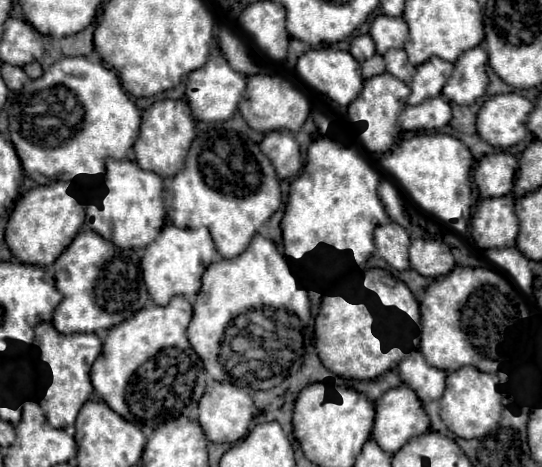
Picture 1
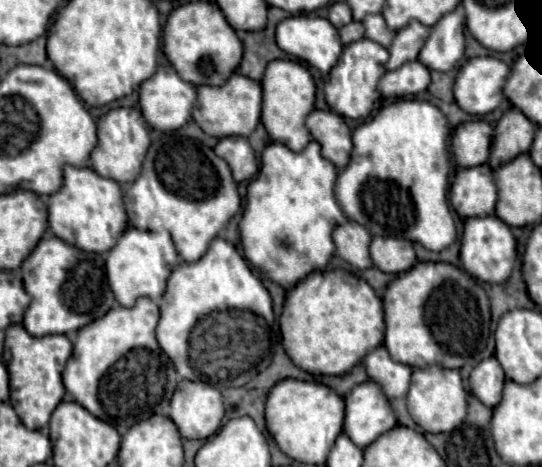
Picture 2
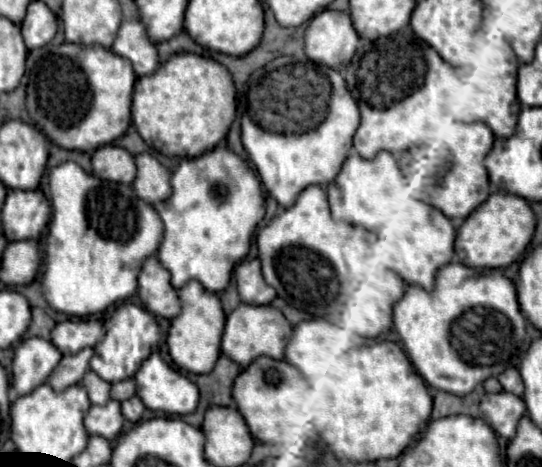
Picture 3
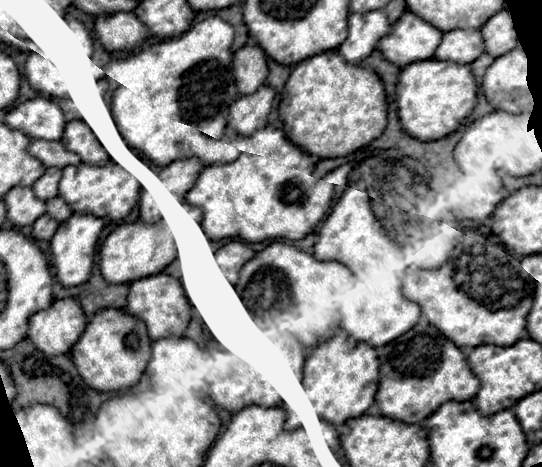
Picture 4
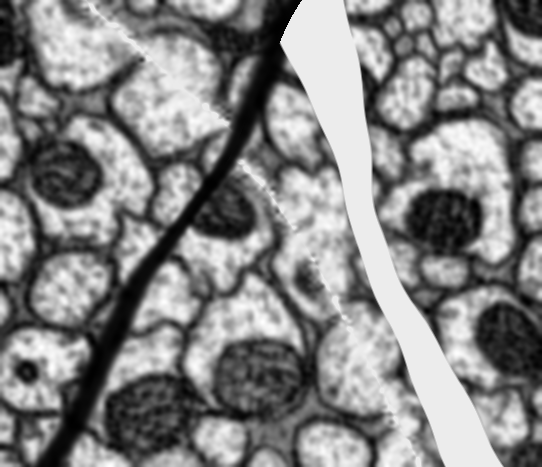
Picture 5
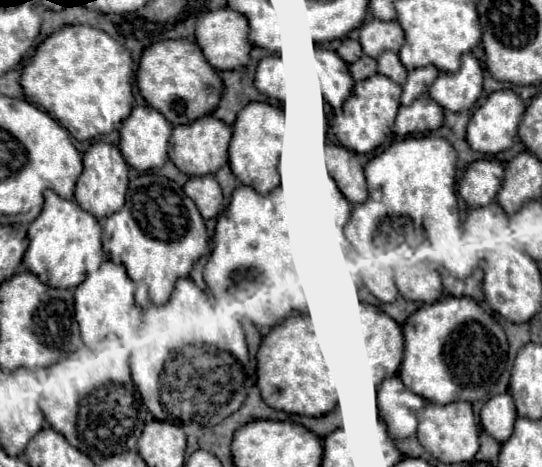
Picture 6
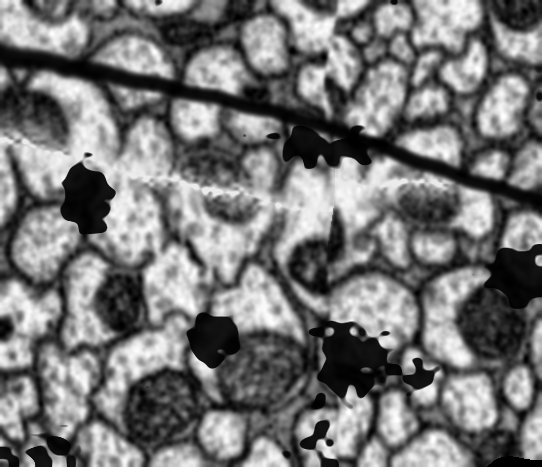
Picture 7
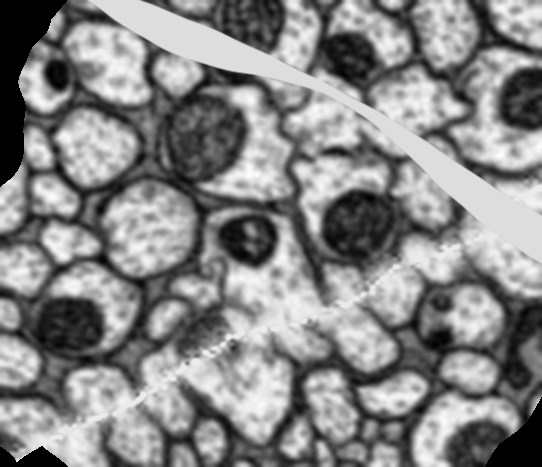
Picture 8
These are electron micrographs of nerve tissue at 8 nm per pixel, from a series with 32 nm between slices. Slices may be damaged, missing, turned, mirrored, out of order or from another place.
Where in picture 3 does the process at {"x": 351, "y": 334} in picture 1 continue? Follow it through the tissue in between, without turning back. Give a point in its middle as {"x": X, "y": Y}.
{"x": 183, "y": 109}

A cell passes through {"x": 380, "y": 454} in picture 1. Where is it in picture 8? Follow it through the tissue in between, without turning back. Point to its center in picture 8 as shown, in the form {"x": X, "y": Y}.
{"x": 34, "y": 143}

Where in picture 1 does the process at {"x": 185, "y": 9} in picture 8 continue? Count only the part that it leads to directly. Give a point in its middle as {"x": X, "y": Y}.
{"x": 175, "y": 457}

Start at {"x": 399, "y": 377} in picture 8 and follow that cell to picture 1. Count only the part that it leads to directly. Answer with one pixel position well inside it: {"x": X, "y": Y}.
{"x": 336, "y": 73}

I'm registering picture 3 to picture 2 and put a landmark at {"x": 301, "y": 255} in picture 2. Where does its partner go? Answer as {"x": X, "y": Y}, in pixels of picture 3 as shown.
{"x": 204, "y": 178}

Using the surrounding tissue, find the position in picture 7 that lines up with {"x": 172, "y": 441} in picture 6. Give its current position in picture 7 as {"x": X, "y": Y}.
{"x": 234, "y": 426}

